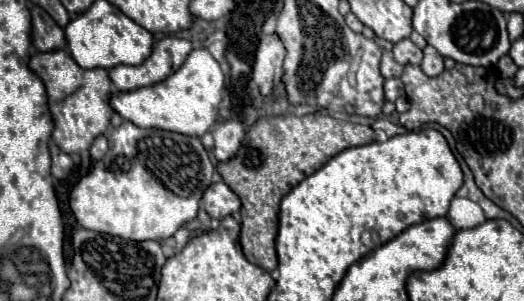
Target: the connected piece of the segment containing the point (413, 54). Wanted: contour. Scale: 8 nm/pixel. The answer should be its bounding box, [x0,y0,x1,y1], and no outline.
[392,39,422,65]

